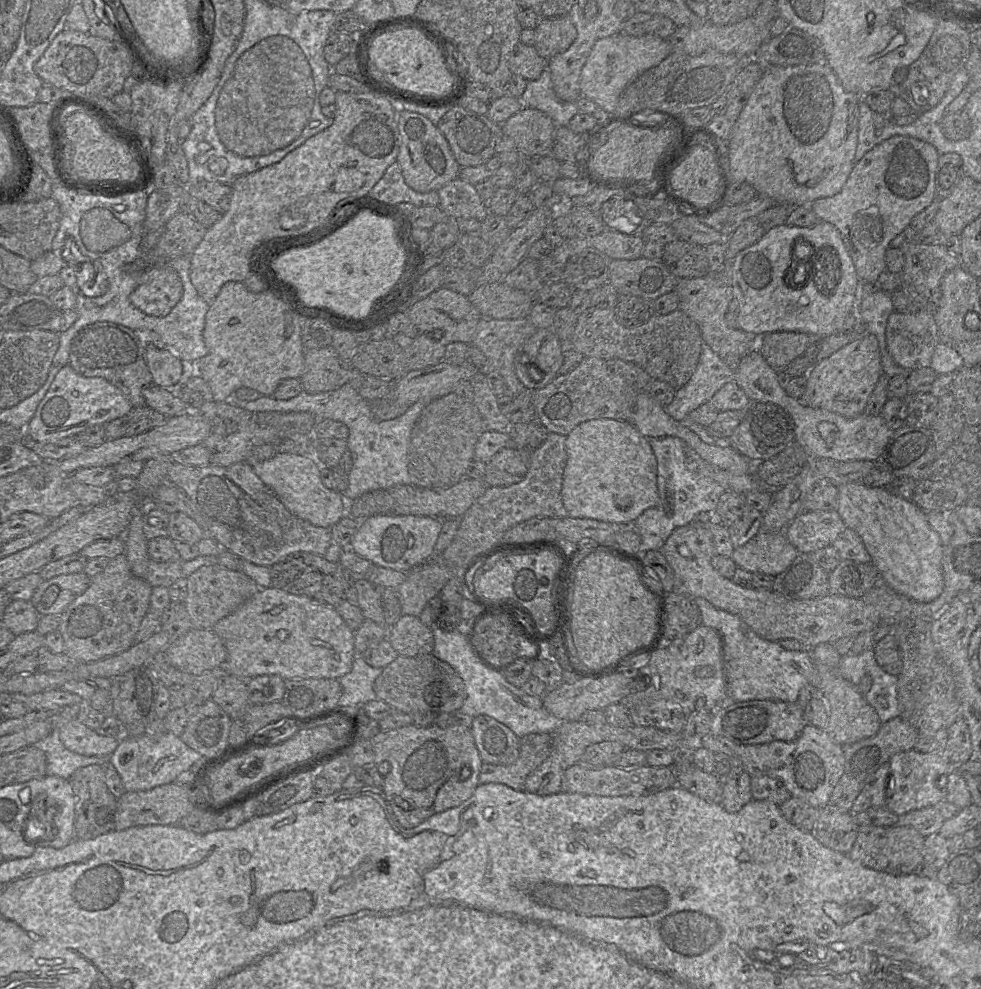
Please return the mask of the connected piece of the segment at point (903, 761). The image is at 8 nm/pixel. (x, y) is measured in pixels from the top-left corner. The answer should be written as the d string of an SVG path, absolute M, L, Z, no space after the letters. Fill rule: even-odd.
M911 749L895 754L890 760L889 777L886 782L886 808L898 816L912 810L938 806L945 801L947 776L957 769L942 750L922 753Z

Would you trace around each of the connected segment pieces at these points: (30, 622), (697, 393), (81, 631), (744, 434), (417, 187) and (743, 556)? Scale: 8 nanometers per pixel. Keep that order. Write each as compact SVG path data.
M12 600L4 611L1 624L17 636L35 631L40 617L30 601Z
M703 343L695 372L684 386L676 390L672 402L665 407L666 413L677 422L685 422L692 411L710 402L723 385L734 380L734 371Z
M125 554L108 561L99 574L91 577L86 591L78 596L61 614L59 631L65 643L65 654L78 663L98 661L127 651L133 644L142 619L149 611L152 587L142 578L132 574Z
M751 402L745 418L726 442L752 463L774 458L795 441L794 425L789 414L773 403Z
M397 108L397 125L400 148L396 162L399 163L406 184L416 192L438 191L458 177L460 166L440 130L425 116Z
M759 532L744 545L735 548L732 560L737 567L751 573L777 576L784 571L799 553L783 532Z

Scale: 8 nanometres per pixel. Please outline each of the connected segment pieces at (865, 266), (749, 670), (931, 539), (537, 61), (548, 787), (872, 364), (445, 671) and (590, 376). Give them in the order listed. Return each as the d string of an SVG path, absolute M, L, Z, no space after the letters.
M894 136L869 150L854 164L839 193L819 198L810 205L821 221L831 223L839 230L862 284L875 285L880 275L886 271L885 256L890 242L908 228L913 218L935 199L939 158L937 149L927 142L910 136Z
M694 597L701 615L701 625L716 630L722 639L724 674L726 679L726 698L723 705L726 707L737 702L748 700L778 700L783 702L797 702L800 690L808 685L819 689L819 677L815 665L811 659L810 651L785 650L778 642L768 641L757 635L741 618L727 611L713 606L701 597Z
M852 482L838 487L838 502L835 509L847 528L855 531L862 539L871 556L871 563L879 573L879 581L896 593L918 602L931 602L944 589L942 556L944 545L940 535L927 521L926 513L912 500L891 494L887 488L868 487Z
M519 43L509 57L509 67L512 74L519 75L527 81L533 81L547 69L547 61L534 46Z
M550 757L533 770L525 782L525 790L538 795L551 795L561 792L565 769Z
M862 334L813 366L806 376L800 402L808 407L824 409L845 418L863 414L865 405L883 374L877 338Z
M432 653L418 656L398 655L382 669L375 679L373 690L378 700L389 704L395 712L459 711L465 700L465 684L455 669Z
M584 357L573 371L558 375L543 388L531 391L536 419L550 433L569 435L578 425L594 419L631 422L638 392L623 377L611 372L606 361Z

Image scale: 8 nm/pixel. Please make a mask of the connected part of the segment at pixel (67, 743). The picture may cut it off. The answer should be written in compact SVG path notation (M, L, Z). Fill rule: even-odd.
M73 719L63 724L59 729L59 736L62 744L69 751L83 755L108 758L118 747L120 739L114 737L105 737L99 735L96 731L88 728L82 719Z

